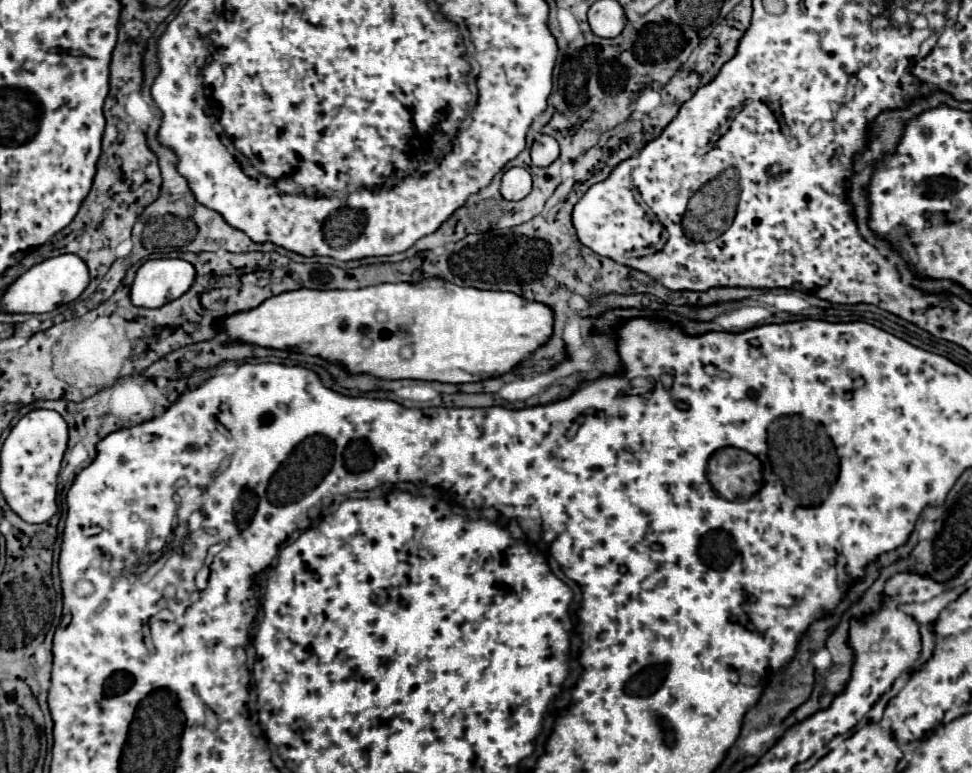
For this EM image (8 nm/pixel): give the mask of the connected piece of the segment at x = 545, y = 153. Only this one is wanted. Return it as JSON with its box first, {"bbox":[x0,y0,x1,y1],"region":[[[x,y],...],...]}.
{"bbox":[531,135,559,167],"region":[[[537,135],[531,145],[531,159],[537,167],[547,167],[559,157],[559,143],[551,135]]]}

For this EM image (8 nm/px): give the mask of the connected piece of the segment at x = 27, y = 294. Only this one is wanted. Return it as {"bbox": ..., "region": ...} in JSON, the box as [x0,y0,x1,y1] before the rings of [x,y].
{"bbox":[1,255,89,313],"region":[[[59,255],[33,265],[15,283],[11,283],[1,297],[3,313],[47,313],[63,303],[77,299],[89,285],[87,265],[77,255]]]}

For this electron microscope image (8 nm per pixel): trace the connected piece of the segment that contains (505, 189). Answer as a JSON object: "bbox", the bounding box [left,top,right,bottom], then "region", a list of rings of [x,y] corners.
{"bbox":[501,167,531,201],"region":[[[511,167],[503,173],[501,195],[507,201],[519,201],[531,193],[531,175],[523,167]]]}

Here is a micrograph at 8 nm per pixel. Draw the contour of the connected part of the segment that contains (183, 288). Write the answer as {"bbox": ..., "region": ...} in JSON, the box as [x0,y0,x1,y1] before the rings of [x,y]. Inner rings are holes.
{"bbox":[131,259,195,307],"region":[[[151,259],[143,263],[131,285],[131,301],[137,307],[163,307],[189,291],[195,269],[183,259]]]}

